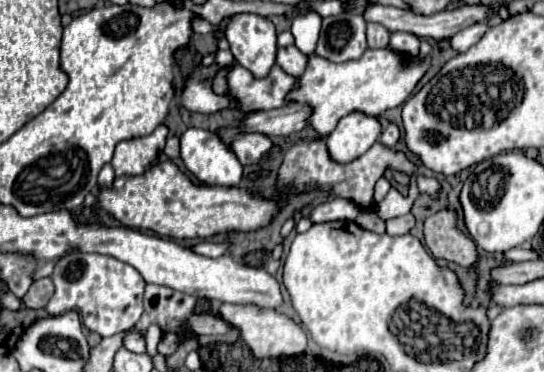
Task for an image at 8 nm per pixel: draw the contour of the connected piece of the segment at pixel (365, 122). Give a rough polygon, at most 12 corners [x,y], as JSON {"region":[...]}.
{"region":[[352,112],[326,138],[336,162],[350,162],[378,140],[378,118]]}

